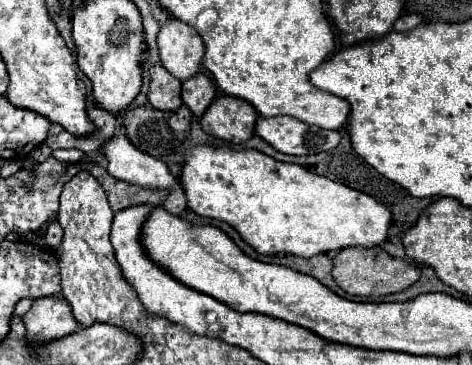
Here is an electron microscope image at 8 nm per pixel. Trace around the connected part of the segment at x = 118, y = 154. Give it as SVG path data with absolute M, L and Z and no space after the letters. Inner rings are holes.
M123 134L103 142L101 152L107 158L107 172L119 180L149 188L171 188L175 184L165 162L137 150Z

